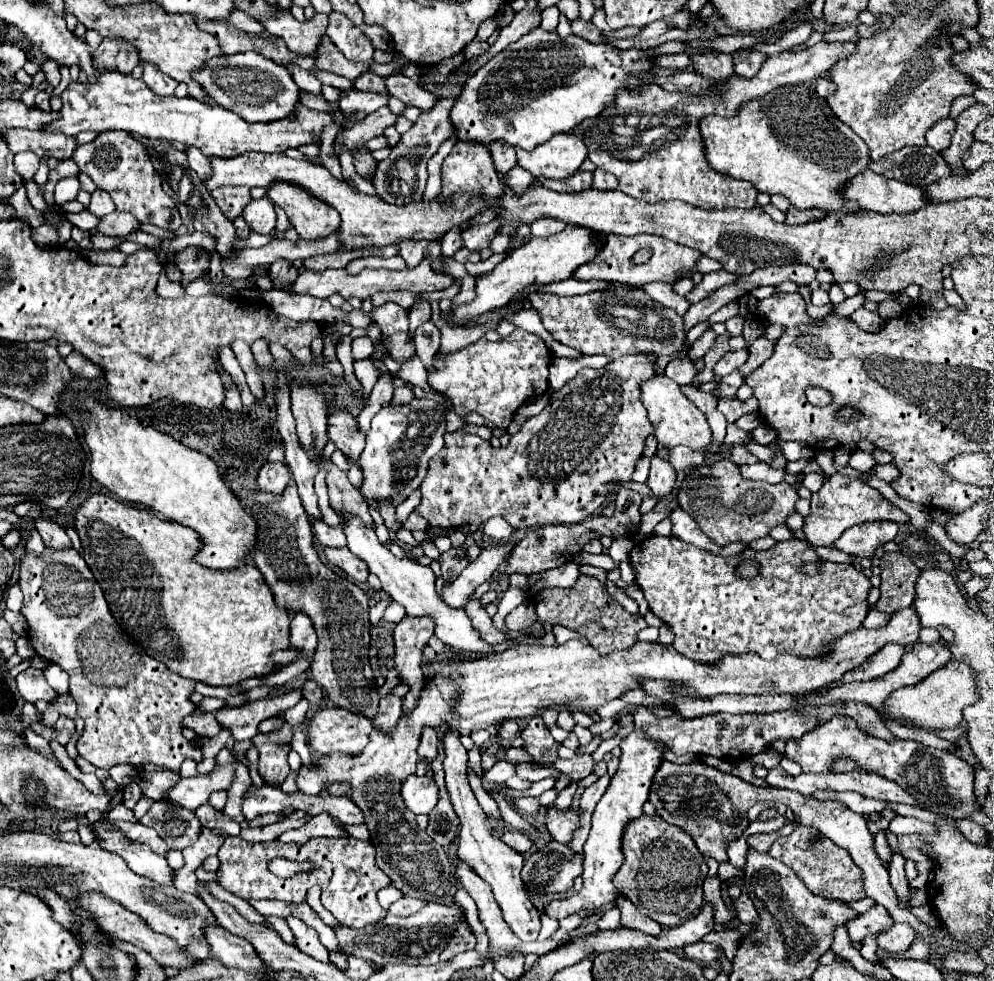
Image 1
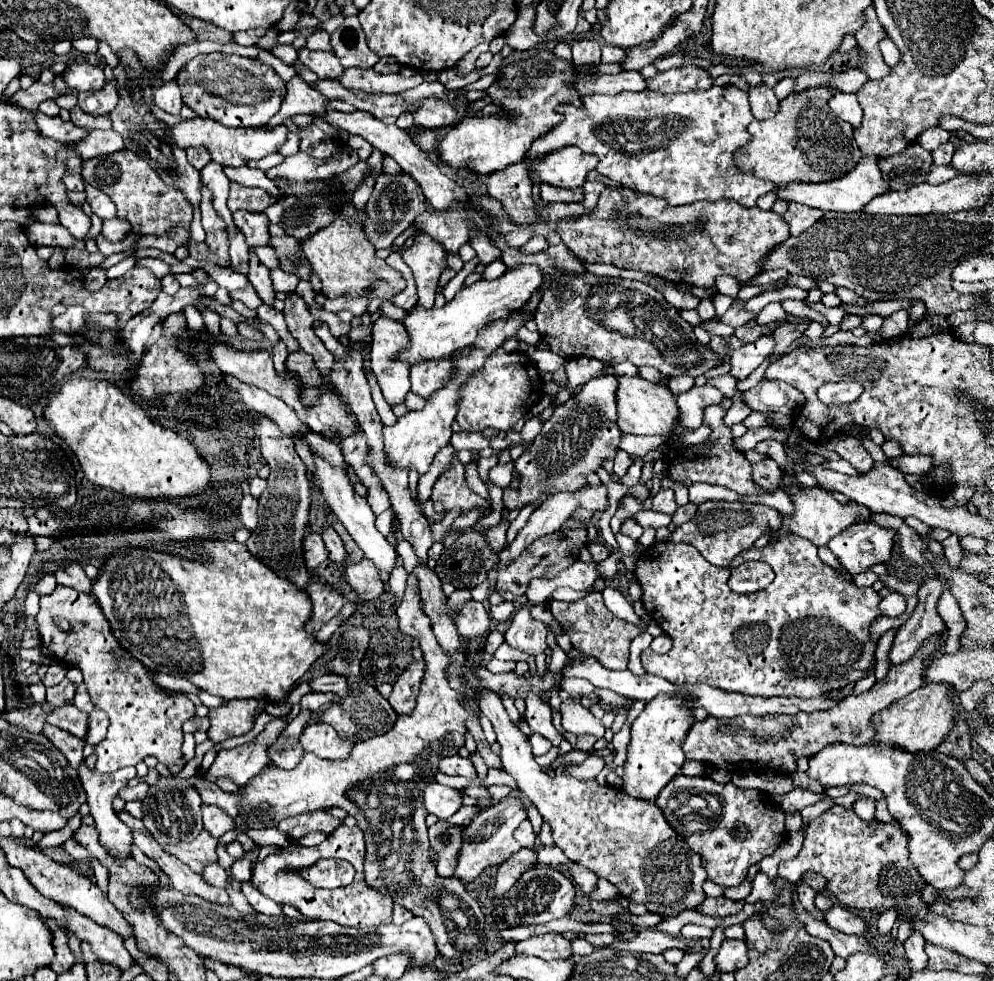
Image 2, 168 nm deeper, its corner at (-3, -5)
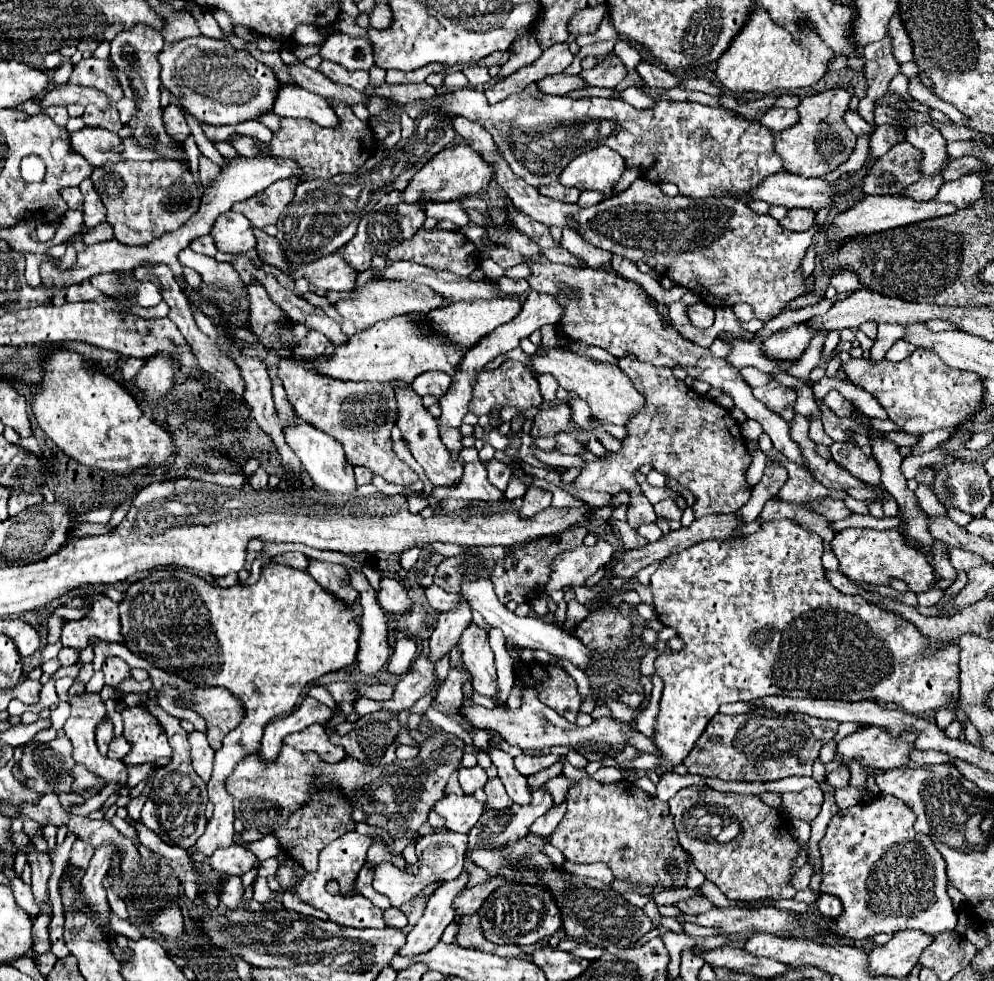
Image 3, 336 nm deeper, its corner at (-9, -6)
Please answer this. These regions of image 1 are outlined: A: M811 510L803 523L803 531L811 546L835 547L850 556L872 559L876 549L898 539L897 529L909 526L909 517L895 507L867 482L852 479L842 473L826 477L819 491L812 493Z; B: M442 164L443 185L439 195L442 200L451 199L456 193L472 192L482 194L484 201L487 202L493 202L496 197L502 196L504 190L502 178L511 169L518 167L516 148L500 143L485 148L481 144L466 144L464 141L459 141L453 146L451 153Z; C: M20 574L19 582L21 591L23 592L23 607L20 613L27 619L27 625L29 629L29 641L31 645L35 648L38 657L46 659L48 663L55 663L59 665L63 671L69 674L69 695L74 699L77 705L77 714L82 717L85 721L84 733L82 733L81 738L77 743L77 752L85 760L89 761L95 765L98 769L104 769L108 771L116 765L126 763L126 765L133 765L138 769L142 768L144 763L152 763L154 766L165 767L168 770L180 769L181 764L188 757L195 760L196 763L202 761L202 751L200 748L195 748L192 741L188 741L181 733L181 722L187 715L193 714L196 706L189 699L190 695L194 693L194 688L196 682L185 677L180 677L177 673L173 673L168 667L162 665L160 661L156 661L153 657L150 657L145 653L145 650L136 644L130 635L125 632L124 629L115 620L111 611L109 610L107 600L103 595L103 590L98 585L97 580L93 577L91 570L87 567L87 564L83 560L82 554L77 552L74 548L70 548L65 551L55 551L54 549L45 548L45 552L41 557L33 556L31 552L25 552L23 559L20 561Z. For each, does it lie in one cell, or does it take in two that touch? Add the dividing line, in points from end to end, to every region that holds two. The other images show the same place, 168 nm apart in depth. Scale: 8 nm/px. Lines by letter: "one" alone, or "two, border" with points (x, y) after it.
A: two, border (901, 525), (886, 520), (859, 522), (847, 528), (832, 543), (832, 546)
B: two, border (488, 148), (493, 168), (502, 177)
C: one

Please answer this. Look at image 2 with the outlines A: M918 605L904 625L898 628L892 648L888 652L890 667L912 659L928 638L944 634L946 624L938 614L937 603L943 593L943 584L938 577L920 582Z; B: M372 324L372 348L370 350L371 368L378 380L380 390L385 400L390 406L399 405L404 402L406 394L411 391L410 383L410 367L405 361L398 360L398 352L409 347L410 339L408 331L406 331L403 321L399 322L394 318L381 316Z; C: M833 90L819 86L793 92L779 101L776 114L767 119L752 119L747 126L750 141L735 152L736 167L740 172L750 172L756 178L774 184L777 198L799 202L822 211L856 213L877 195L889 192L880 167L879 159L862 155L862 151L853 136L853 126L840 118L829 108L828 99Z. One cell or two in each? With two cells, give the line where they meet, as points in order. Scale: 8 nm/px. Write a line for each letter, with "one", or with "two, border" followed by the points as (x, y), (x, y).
A: one
B: one
C: two, border (864, 156), (851, 170), (828, 181), (794, 181), (784, 186), (775, 187)

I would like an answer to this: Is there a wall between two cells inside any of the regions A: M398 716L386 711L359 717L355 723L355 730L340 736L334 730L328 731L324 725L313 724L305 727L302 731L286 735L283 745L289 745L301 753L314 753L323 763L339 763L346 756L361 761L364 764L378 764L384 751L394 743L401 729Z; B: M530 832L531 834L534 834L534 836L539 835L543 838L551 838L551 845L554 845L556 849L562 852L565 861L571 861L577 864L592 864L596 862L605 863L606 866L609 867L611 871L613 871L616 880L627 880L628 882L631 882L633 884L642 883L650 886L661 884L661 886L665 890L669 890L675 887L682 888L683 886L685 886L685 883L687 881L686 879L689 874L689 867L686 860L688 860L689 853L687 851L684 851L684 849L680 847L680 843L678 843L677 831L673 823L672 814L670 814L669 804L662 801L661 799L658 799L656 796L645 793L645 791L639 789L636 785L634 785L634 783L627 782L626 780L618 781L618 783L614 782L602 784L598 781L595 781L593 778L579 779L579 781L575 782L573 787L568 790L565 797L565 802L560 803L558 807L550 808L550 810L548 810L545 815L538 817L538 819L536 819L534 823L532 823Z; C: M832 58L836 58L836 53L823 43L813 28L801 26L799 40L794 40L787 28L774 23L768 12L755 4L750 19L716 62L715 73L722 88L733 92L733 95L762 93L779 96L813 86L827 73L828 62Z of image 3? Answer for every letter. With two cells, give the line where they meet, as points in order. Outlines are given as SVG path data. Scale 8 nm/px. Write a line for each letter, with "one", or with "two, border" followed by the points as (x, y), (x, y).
A: two, border (329, 731), (328, 738), (335, 745), (339, 746), (346, 755)
B: two, border (565, 802), (565, 812), (553, 829), (551, 837)
C: one

